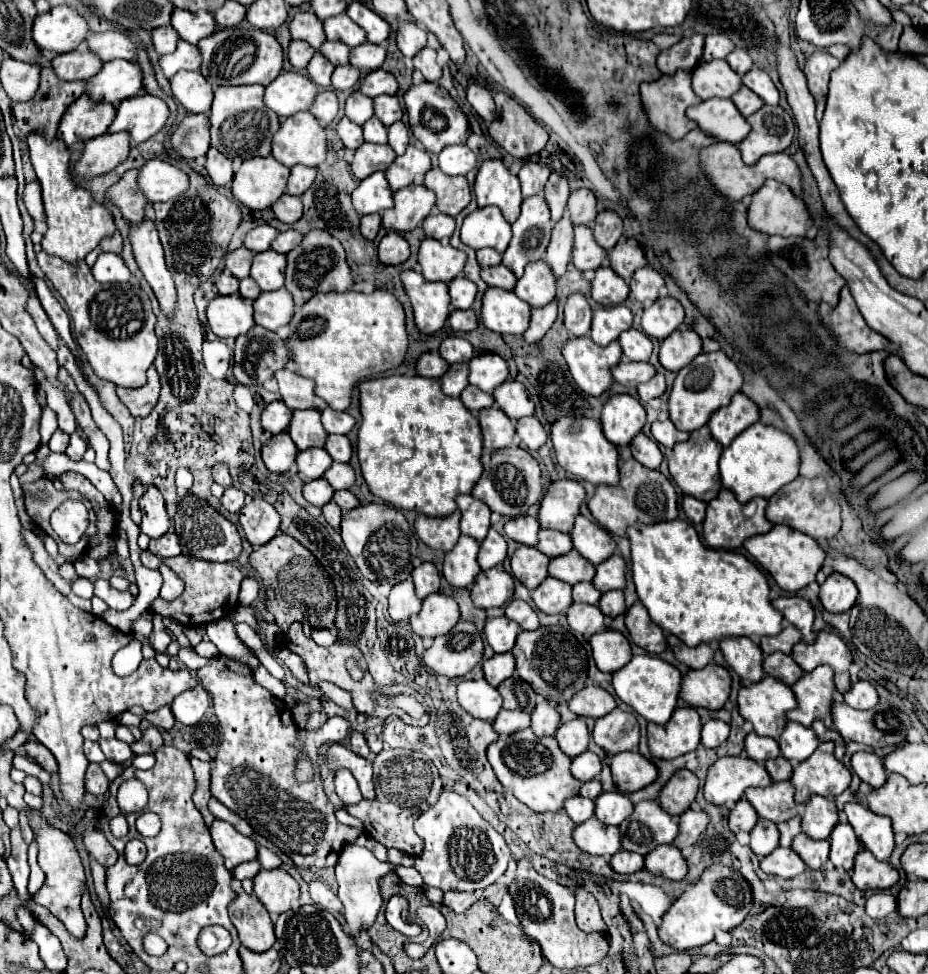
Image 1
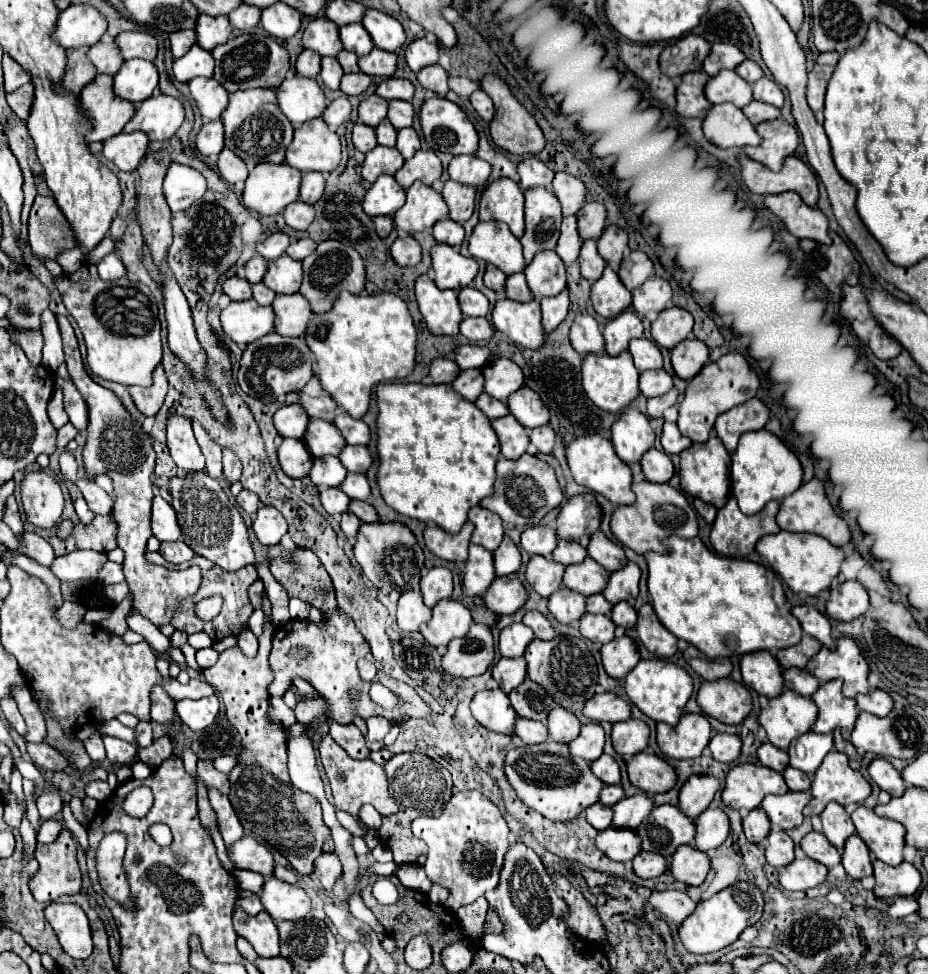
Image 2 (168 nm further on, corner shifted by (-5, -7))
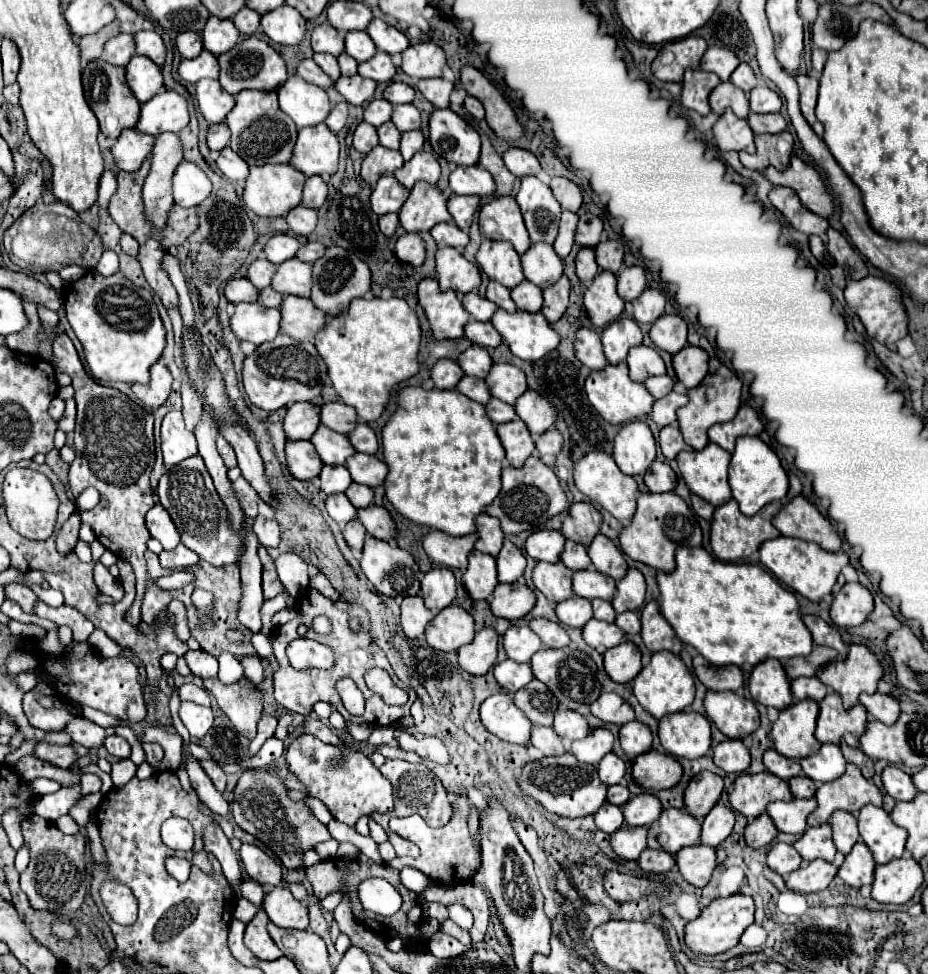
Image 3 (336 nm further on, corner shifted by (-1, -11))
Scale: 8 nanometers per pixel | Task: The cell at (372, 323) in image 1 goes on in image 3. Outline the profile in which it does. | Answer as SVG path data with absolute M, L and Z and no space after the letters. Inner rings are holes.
M376 296L356 298L350 308L334 318L316 334L316 348L328 364L328 376L338 396L360 412L366 422L378 420L386 410L392 386L418 374L418 350L422 330L416 312L404 298L382 300Z

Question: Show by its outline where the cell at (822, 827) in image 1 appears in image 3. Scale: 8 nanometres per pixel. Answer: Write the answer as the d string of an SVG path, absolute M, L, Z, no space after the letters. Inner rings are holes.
M838 810L830 818L830 826L832 826L832 832L834 832L834 844L836 844L838 852L848 854L852 850L852 846L858 842L856 818L848 812Z

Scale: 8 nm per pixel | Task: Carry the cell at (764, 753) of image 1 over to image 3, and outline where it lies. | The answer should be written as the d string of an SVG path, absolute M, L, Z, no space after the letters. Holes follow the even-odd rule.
M766 750L764 752L764 766L768 772L780 776L782 780L790 780L792 776L798 776L802 772L800 762L794 758L786 758L782 754L778 754L776 750Z

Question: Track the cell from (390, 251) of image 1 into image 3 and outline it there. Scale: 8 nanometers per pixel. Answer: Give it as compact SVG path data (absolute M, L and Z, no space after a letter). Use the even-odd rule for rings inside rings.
M404 234L396 240L394 252L402 262L408 262L412 266L420 266L426 258L426 244L418 234Z

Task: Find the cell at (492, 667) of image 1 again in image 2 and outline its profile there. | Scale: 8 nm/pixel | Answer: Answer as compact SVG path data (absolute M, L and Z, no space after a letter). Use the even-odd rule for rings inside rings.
M500 658L492 666L492 678L500 684L500 690L506 694L520 686L526 678L526 662L524 658Z

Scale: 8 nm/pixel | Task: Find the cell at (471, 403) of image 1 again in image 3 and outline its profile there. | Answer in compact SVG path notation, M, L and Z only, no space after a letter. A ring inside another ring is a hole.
M492 398L492 400L486 404L486 412L488 412L488 416L490 416L490 420L492 420L494 424L510 422L510 420L516 418L514 406L510 406L510 404L502 402L502 400L496 400L496 398Z

